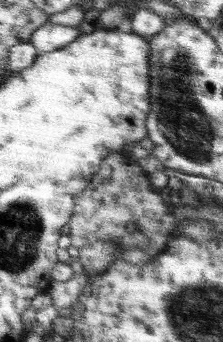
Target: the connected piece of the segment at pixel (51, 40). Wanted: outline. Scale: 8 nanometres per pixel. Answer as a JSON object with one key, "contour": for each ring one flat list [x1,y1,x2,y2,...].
{"contour":[[48,21,32,33,29,42,36,47,38,54,41,54,60,49,80,35,78,27,57,25]]}

